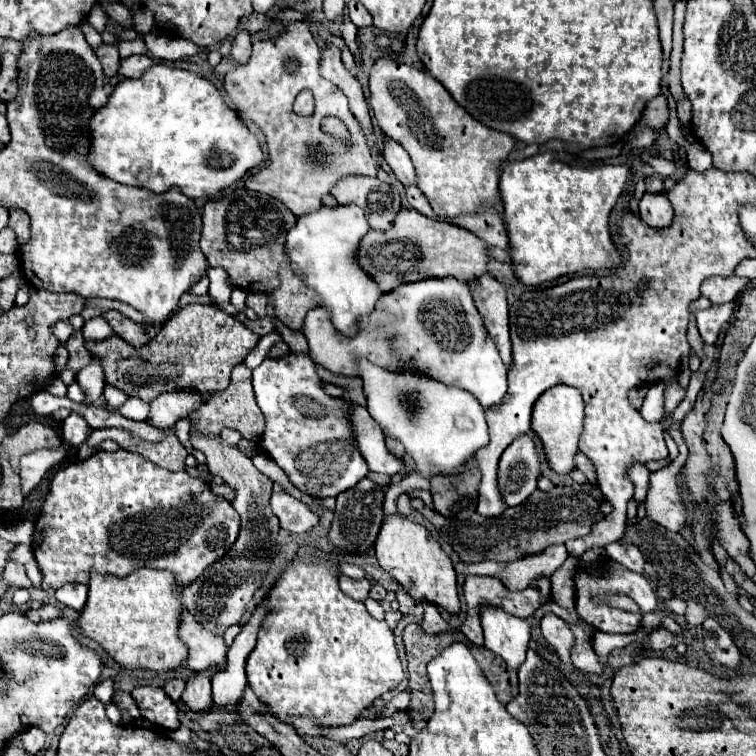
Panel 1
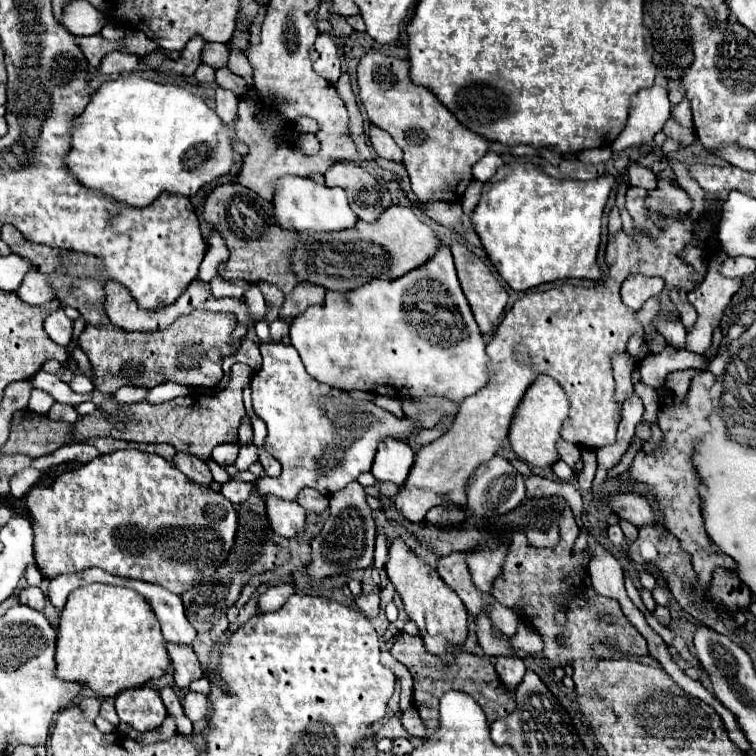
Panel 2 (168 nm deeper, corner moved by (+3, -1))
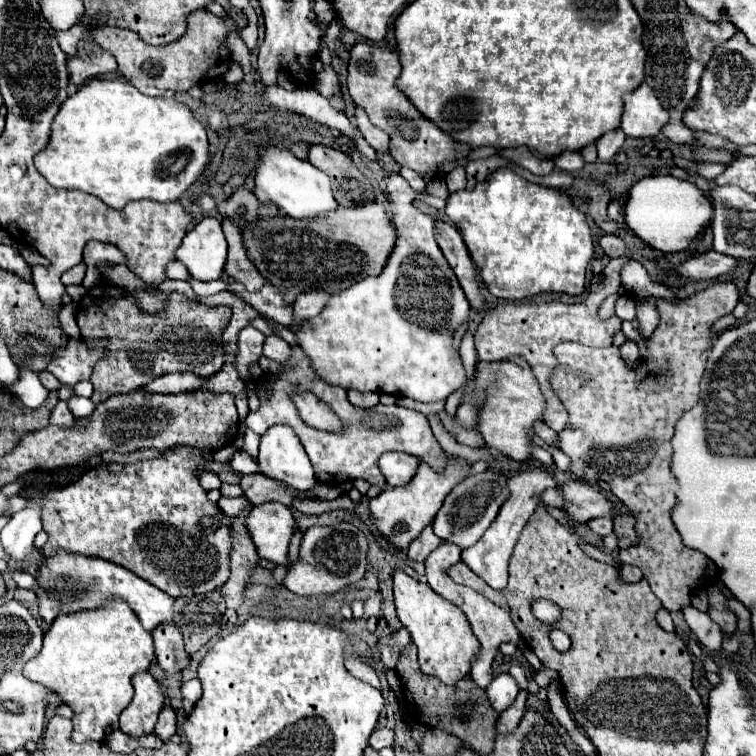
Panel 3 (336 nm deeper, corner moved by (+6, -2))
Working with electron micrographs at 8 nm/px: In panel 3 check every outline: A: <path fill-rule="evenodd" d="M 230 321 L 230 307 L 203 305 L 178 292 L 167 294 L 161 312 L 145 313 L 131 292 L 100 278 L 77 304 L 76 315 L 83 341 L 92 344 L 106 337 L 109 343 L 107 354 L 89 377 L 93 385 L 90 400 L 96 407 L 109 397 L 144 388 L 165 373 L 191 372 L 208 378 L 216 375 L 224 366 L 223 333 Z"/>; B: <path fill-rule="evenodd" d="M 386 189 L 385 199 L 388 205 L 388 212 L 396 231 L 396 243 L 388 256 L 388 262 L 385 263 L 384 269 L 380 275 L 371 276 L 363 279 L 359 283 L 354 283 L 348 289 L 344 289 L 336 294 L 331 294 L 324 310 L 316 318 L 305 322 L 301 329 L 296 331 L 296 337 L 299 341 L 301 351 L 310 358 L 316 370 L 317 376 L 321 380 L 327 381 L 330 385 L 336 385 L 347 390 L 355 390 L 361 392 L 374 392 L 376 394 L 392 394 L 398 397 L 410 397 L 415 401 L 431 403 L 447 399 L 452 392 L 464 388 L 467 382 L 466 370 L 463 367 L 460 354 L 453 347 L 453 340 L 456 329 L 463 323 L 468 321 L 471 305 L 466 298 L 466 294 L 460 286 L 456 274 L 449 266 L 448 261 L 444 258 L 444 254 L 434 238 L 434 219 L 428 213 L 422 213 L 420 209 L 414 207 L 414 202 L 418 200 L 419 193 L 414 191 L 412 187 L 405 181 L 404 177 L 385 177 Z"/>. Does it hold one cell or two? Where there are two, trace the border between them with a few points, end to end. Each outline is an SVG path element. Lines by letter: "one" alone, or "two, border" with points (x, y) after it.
A: one
B: one

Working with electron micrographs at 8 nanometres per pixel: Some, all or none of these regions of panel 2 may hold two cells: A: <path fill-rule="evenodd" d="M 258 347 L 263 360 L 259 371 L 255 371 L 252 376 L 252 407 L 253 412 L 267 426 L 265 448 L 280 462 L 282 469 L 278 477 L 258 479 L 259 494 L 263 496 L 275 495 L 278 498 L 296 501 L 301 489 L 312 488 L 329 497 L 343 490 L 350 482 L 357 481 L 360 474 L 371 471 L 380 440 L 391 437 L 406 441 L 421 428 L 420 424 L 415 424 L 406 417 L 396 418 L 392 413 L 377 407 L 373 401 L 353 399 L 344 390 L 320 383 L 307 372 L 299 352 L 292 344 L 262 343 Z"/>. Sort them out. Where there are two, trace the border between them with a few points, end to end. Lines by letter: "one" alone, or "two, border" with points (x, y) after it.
A: one

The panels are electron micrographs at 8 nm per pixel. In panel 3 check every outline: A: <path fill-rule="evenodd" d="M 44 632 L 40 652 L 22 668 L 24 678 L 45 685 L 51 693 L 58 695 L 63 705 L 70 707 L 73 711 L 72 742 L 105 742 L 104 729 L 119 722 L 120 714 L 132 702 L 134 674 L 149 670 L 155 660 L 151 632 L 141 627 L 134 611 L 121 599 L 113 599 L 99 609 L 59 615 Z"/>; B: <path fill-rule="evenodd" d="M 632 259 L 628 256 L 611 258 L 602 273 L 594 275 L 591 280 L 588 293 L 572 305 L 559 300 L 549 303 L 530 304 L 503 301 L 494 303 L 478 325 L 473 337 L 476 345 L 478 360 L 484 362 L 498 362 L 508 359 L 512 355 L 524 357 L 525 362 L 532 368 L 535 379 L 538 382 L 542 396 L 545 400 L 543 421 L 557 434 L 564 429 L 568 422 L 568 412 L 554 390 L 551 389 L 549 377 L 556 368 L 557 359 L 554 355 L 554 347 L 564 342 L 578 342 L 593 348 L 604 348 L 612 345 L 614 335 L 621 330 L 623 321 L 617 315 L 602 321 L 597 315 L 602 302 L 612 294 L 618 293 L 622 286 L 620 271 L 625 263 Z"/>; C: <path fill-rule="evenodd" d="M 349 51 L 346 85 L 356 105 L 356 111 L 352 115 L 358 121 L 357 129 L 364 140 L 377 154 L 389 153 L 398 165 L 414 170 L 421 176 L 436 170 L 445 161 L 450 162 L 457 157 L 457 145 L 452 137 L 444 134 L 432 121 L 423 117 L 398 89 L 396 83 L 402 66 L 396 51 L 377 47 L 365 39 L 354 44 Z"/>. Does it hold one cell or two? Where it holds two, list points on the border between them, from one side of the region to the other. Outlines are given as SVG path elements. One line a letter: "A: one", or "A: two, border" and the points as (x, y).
A: one
B: one
C: two, border (356, 106), (358, 105), (365, 112), (367, 118), (387, 134), (389, 152)

